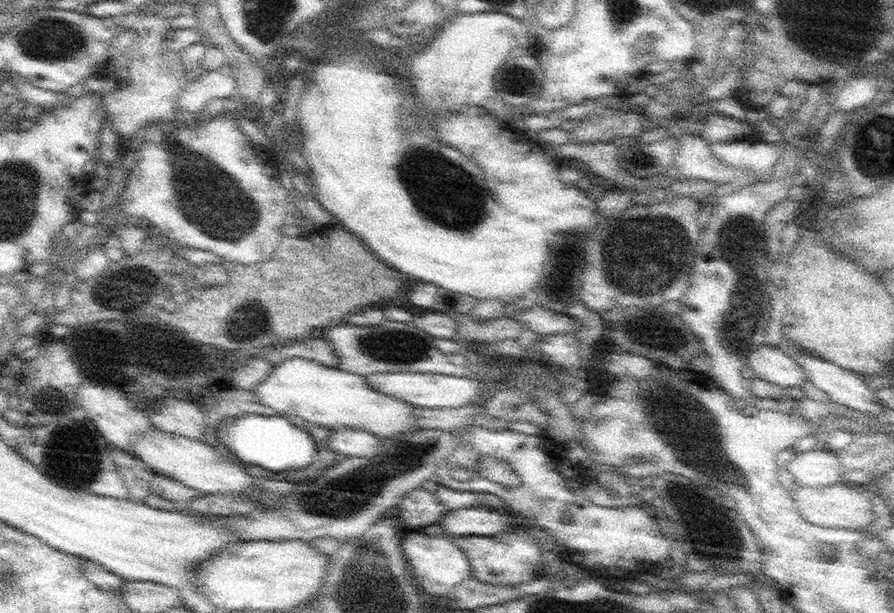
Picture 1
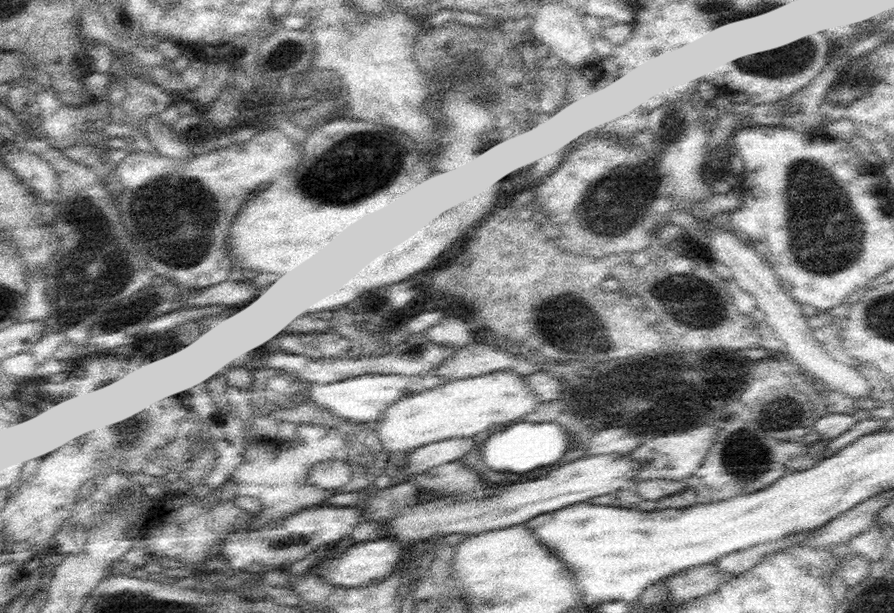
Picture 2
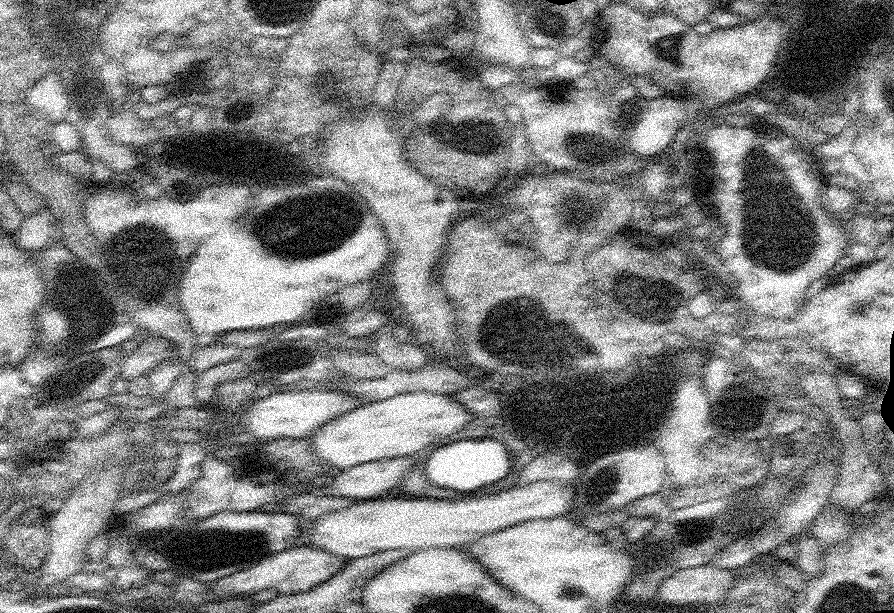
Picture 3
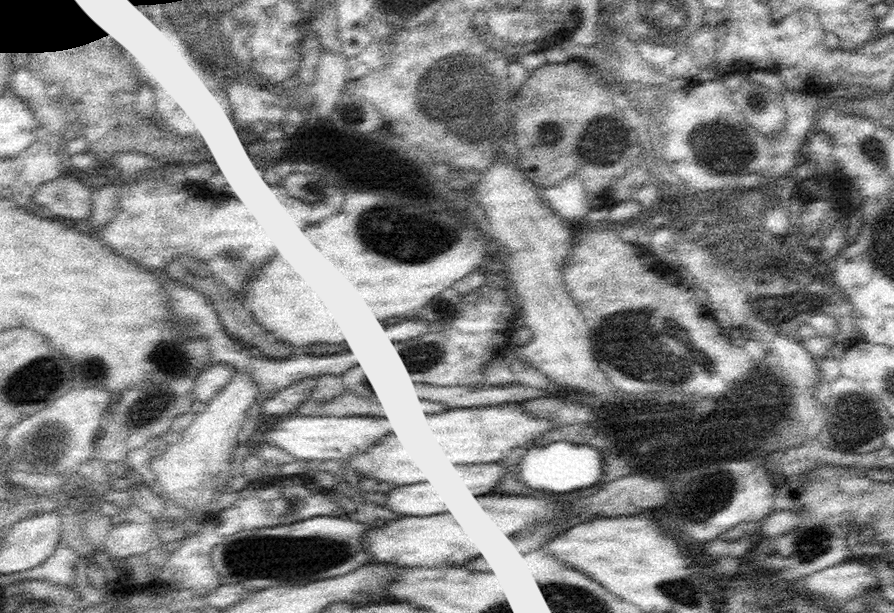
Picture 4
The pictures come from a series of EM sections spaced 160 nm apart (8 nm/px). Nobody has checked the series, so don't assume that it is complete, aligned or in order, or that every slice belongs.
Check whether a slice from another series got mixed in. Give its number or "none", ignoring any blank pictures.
none

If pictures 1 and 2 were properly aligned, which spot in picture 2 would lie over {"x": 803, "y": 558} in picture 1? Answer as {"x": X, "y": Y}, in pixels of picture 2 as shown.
{"x": 15, "y": 548}

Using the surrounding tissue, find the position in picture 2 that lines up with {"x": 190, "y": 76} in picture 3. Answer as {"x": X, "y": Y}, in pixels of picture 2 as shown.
{"x": 224, "y": 29}

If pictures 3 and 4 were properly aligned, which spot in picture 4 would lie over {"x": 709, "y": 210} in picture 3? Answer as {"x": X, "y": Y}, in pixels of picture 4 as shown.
{"x": 829, "y": 219}

